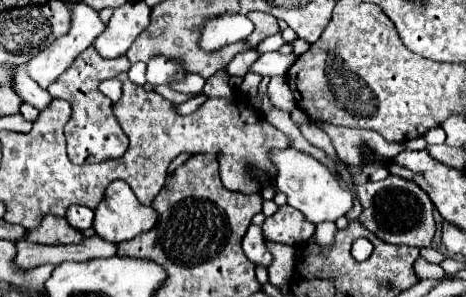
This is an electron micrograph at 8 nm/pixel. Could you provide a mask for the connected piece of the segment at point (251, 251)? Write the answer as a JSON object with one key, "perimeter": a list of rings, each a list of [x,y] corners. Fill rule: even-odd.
{"perimeter":[[[249,225],[247,233],[243,237],[243,251],[245,251],[247,259],[253,261],[255,265],[269,267],[269,263],[273,259],[269,249],[265,247],[265,239],[263,239],[263,233],[261,233],[259,225]]]}

